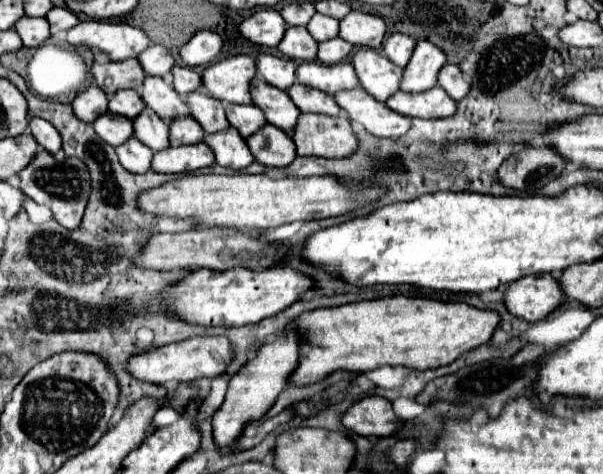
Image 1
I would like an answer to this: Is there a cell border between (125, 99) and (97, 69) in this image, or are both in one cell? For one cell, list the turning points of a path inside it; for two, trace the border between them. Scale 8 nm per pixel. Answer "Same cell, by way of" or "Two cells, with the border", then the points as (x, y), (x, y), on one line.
Two cells, with the border (110, 96), (115, 95), (115, 93), (118, 90), (123, 89), (132, 89), (140, 92)

